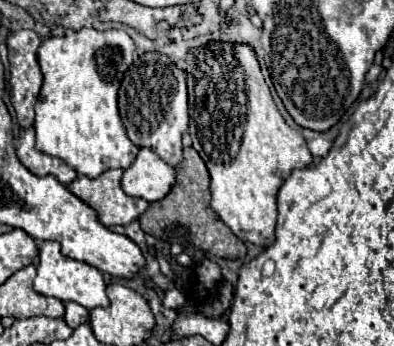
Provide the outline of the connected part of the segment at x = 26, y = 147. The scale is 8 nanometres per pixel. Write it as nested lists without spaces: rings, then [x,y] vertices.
[[[26,129],[20,139],[18,139],[18,145],[16,145],[16,153],[18,153],[18,159],[20,163],[32,171],[34,175],[54,175],[62,185],[68,185],[70,181],[76,179],[76,171],[66,165],[62,159],[58,157],[50,157],[46,153],[40,153],[36,151],[34,147],[34,129]]]

